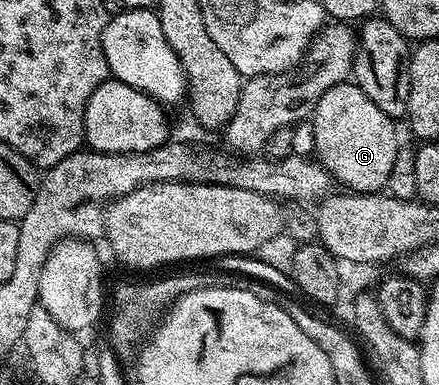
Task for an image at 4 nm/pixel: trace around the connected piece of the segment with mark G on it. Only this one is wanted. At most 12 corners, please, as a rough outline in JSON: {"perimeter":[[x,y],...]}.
{"perimeter":[[353,82],[324,90],[314,156],[343,189],[378,194],[395,117]]}

